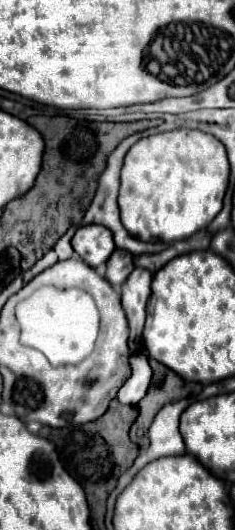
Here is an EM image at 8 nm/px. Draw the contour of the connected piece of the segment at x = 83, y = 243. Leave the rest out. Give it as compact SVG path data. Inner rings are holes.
M84 225L74 233L72 249L86 265L96 269L98 265L106 263L116 245L112 241L112 233L104 225Z

